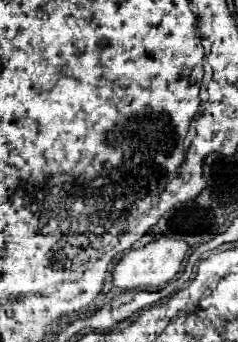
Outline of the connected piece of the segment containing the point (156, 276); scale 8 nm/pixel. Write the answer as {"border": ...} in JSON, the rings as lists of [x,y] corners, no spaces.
{"border":[[[167,236],[151,241],[139,250],[131,250],[115,266],[113,284],[121,290],[129,290],[129,288],[139,288],[139,290],[151,290],[153,288],[153,290],[157,290],[157,288],[163,288],[181,270],[181,262],[183,262],[187,250],[189,250],[189,244],[185,244],[185,241]]]}

